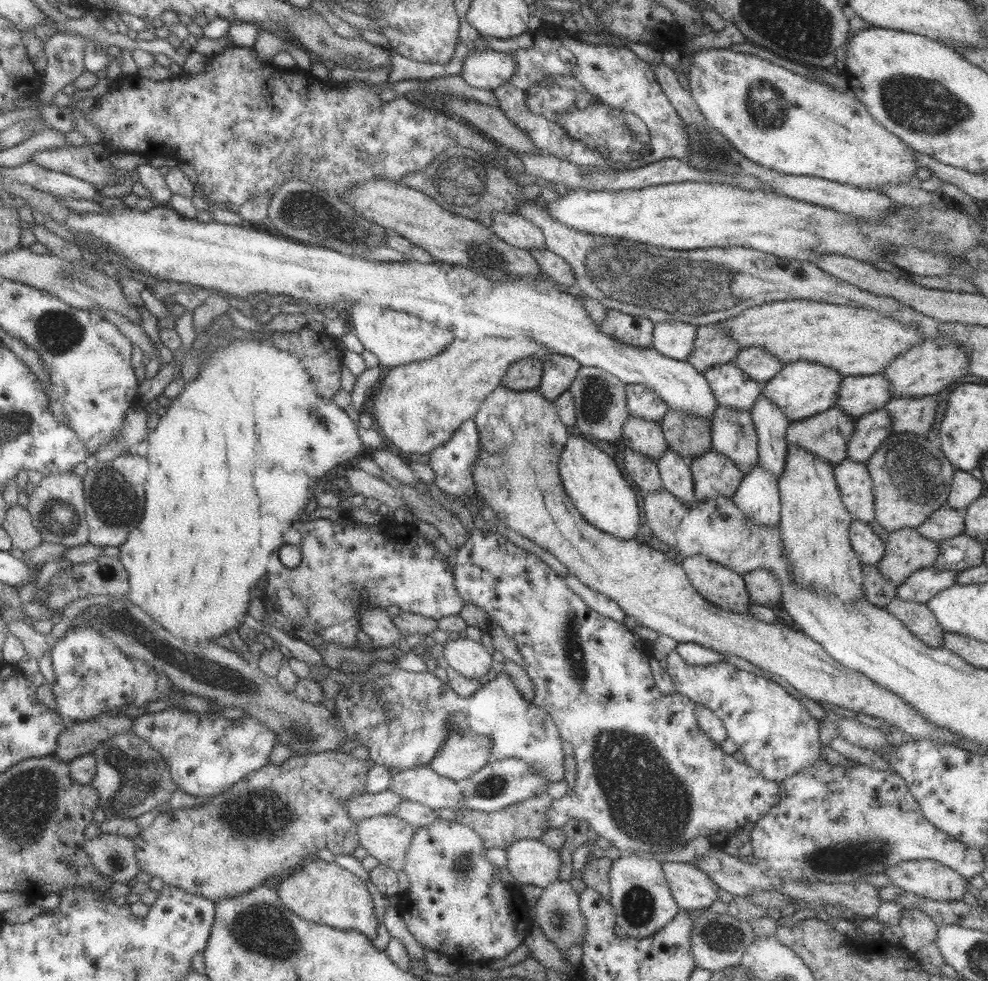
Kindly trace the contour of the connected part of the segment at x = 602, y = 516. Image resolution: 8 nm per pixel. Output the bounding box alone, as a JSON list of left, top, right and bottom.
[559,435,640,540]

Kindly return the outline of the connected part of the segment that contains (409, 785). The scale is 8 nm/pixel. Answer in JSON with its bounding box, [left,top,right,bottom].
[387,765,464,811]

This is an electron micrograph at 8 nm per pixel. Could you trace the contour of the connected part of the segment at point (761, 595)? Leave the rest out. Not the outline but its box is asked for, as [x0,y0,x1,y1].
[743,568,782,608]

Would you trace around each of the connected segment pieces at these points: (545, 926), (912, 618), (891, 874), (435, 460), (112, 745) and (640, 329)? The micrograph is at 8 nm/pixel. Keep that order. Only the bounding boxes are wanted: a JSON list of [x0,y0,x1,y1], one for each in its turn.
[[530,882,587,955],[885,597,945,647],[885,859,968,900],[429,419,480,499],[89,733,178,819],[600,309,655,348]]

